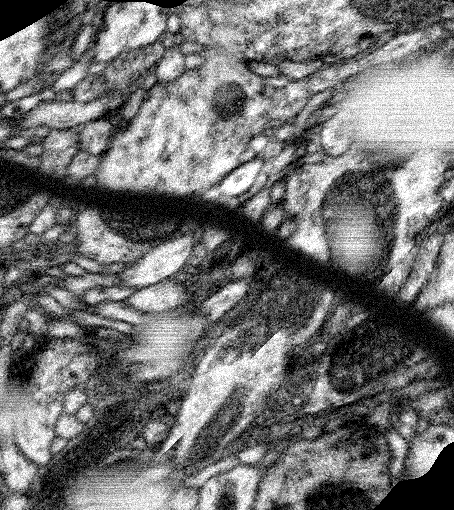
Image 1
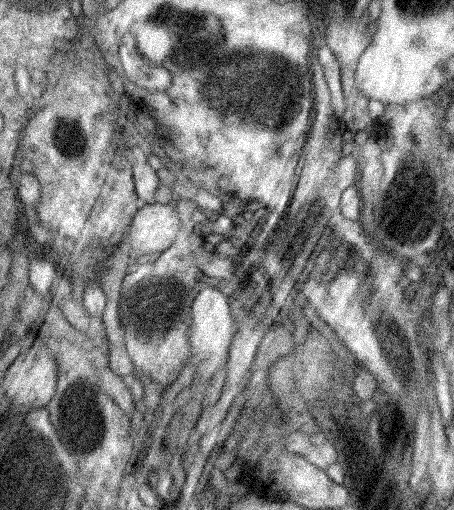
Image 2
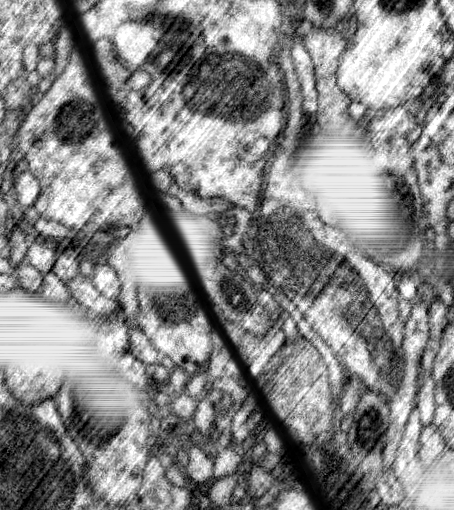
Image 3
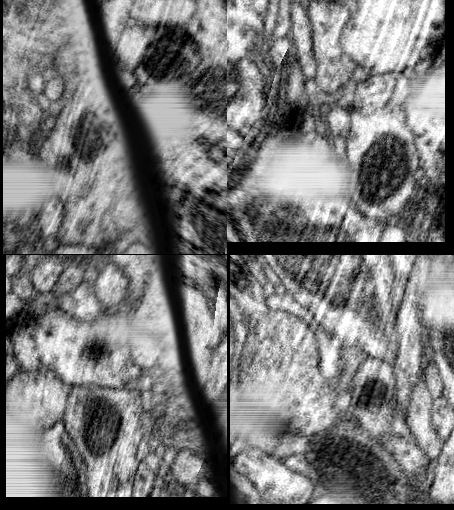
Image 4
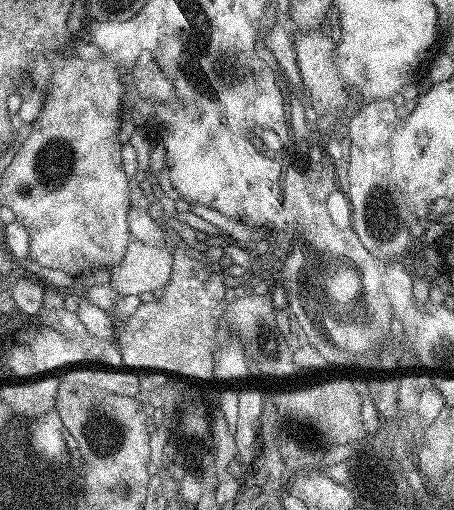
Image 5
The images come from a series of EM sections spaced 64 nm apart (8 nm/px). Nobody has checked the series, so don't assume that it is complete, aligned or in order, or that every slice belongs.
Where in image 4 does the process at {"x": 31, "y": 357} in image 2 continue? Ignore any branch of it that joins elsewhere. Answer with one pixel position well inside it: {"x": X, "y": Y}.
{"x": 36, "y": 398}

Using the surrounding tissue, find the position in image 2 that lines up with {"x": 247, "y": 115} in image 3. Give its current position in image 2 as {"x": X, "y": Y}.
{"x": 278, "y": 117}

